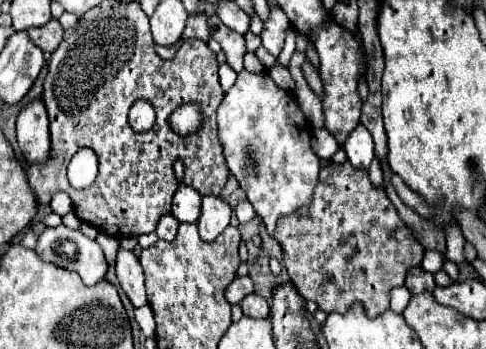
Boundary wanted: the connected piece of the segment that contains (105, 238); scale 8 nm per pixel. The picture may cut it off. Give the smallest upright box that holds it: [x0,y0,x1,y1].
[96,232,118,266]

